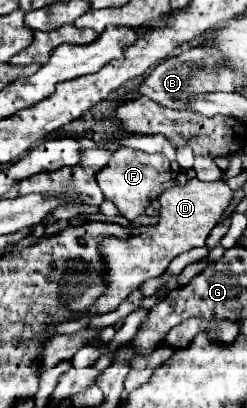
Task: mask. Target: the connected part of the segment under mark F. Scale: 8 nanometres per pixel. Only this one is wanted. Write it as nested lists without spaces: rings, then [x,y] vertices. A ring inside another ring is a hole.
[[[121,147],[113,153],[107,167],[97,173],[97,183],[99,183],[105,199],[113,201],[125,219],[133,221],[135,217],[147,213],[147,209],[151,205],[151,189],[155,185],[169,183],[171,177],[173,177],[173,169],[171,169],[171,163],[167,157],[149,155],[149,153],[143,153],[137,149]]]

